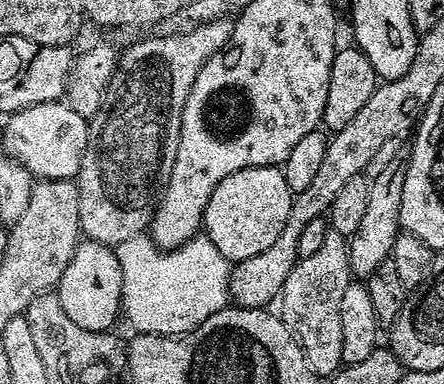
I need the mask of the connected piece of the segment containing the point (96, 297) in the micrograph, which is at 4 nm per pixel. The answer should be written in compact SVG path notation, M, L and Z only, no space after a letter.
M78 241L67 268L63 268L63 276L55 292L59 296L59 304L63 304L63 312L67 312L79 328L109 330L112 322L119 318L123 292L123 268L119 268L116 249L104 246L102 242Z

